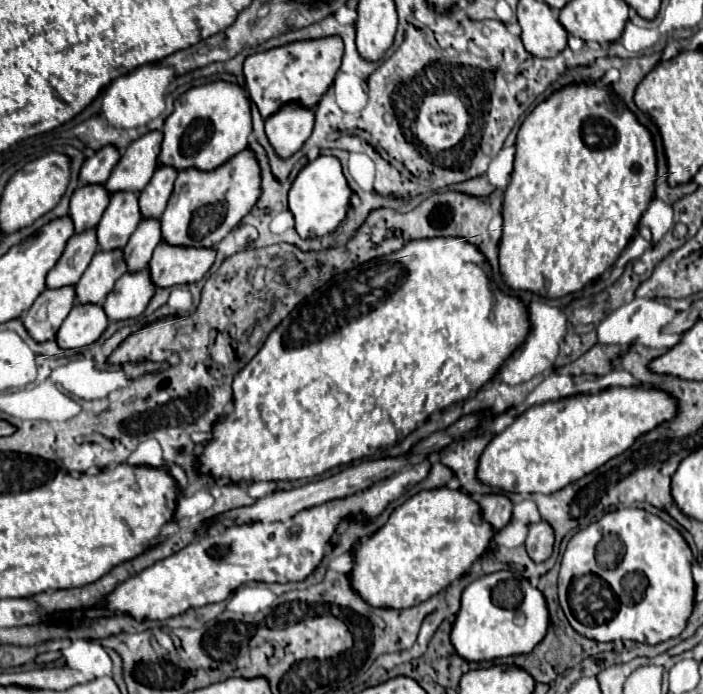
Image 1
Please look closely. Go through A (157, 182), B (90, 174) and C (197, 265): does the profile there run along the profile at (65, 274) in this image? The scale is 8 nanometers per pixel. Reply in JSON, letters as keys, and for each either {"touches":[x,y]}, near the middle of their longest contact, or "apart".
{"A":"apart","B":"apart","C":"apart"}

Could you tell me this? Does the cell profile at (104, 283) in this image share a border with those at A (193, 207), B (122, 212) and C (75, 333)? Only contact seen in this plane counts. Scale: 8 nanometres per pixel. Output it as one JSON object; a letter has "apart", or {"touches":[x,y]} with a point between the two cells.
{"A":"apart","B":{"touches":[109,251]},"C":{"touches":[88,303]}}

